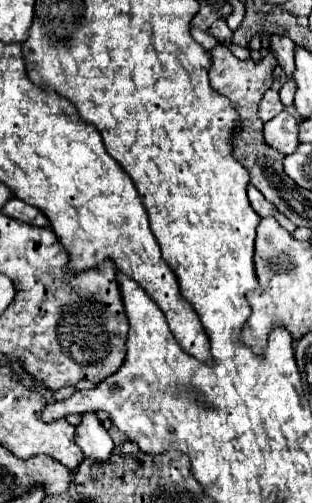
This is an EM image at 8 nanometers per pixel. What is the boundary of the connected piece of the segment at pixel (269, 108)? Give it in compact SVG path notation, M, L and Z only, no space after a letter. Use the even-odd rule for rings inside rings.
M267 90L261 104L259 104L259 118L263 122L269 122L271 118L275 118L279 112L283 110L283 104L279 100L279 92L275 90Z

